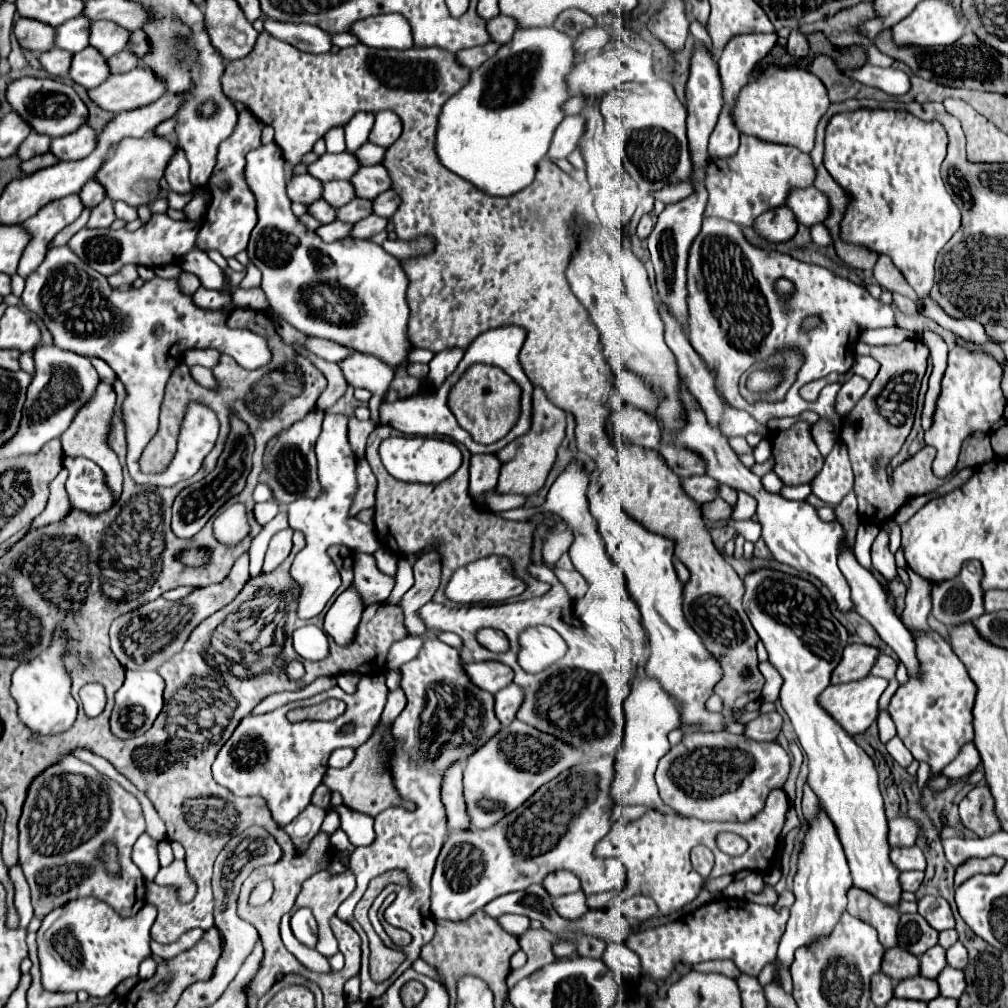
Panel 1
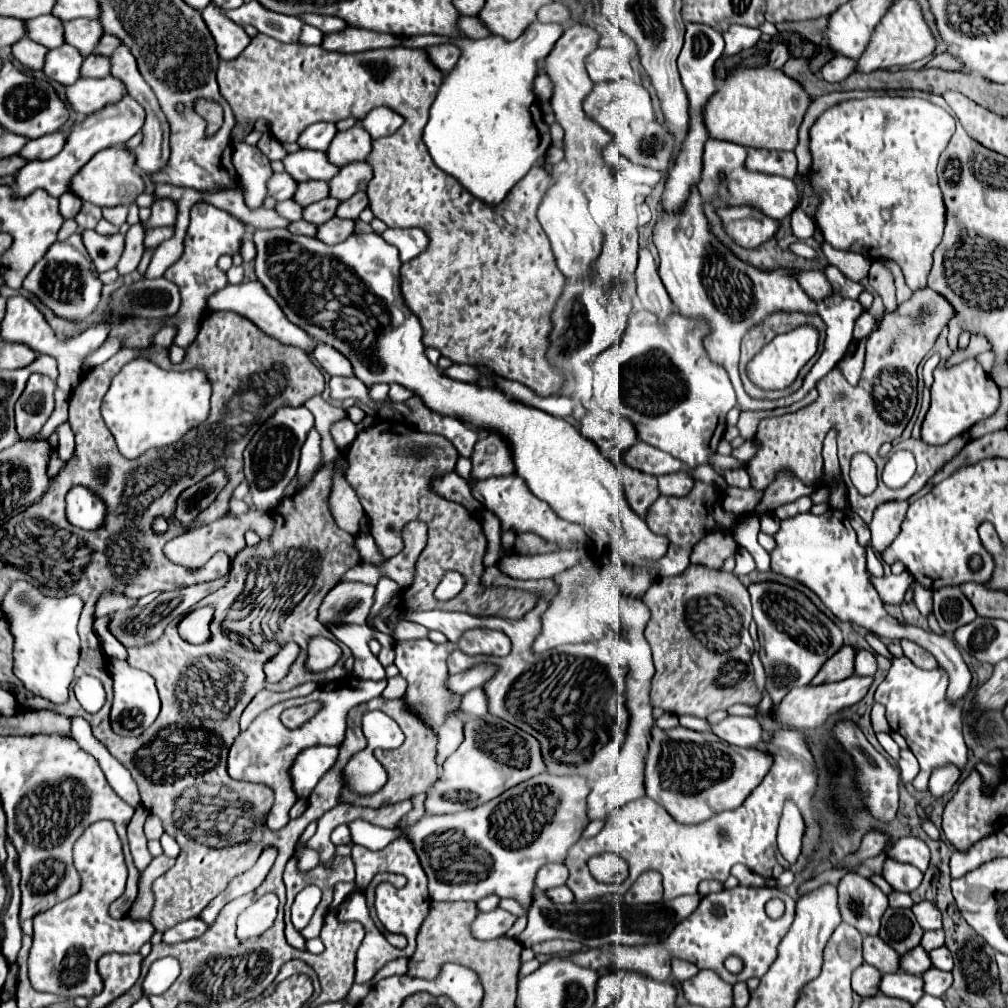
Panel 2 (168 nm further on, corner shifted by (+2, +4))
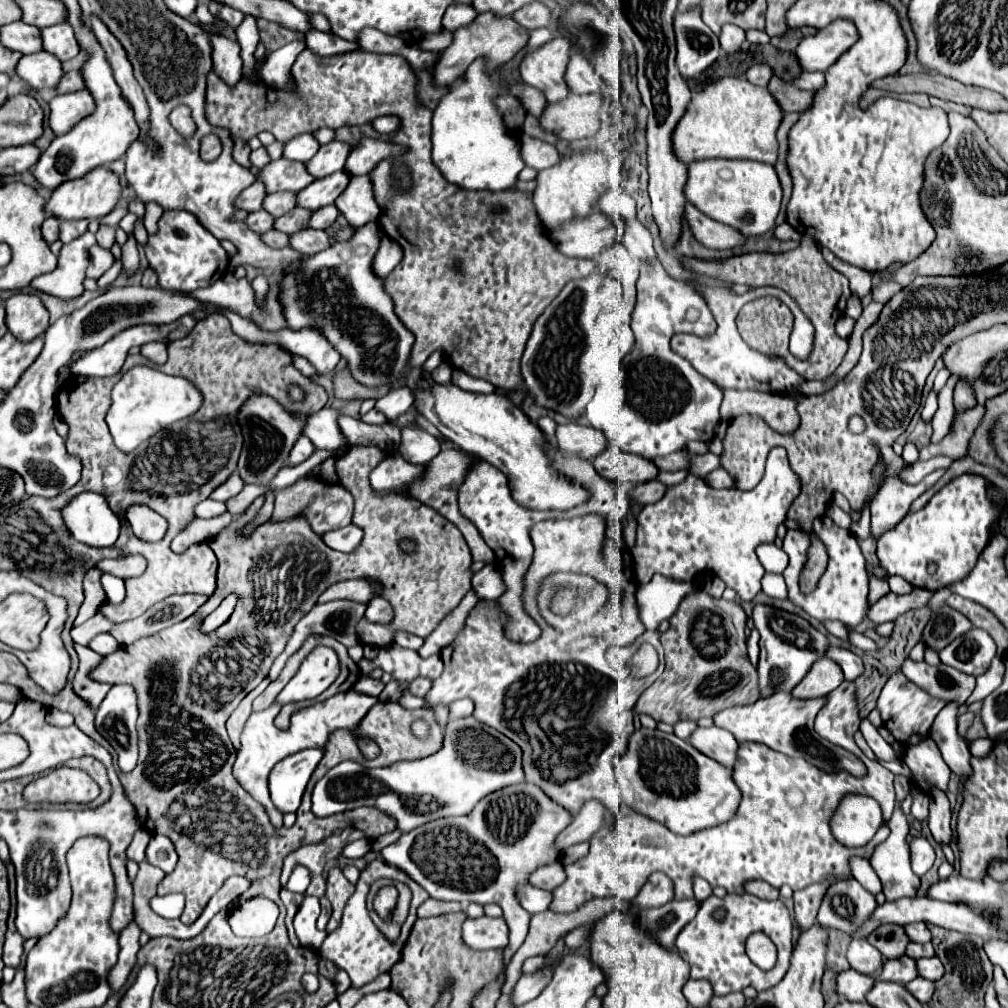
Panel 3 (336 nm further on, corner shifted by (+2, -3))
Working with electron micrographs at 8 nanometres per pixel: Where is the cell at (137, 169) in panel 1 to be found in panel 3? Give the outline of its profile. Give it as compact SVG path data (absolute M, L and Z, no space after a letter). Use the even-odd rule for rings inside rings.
M98 167L98 169L90 171L86 177L80 177L80 179L74 179L74 181L64 181L62 185L58 185L50 193L50 197L44 205L44 213L56 217L58 221L92 219L92 217L100 219L116 207L116 203L120 199L120 191L122 191L122 187L120 187L118 177L112 171L108 171L106 167Z

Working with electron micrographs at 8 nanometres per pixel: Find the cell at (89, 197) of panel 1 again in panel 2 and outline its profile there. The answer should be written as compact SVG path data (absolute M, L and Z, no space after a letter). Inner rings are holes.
M66 192L60 196L60 210L62 210L62 216L64 218L74 218L78 214L78 210L82 208L82 198L72 194L72 192Z

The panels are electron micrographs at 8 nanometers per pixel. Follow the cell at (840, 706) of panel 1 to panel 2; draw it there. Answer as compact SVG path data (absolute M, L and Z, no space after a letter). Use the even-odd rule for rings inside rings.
M850 676L846 680L840 682L832 682L832 684L820 684L820 686L802 686L802 688L794 688L790 690L790 694L786 694L786 698L780 704L774 704L774 722L782 724L782 726L792 726L792 728L800 728L800 730L808 730L808 728L820 728L824 726L830 716L842 712L844 708L850 708L854 704L858 704L870 690L874 678L870 676Z

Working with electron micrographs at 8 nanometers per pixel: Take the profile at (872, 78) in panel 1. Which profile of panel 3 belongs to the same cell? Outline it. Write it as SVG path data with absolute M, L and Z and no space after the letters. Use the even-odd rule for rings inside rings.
M800 73L796 79L794 79L794 85L798 89L806 89L806 91L816 91L820 85L822 85L824 77L822 73Z

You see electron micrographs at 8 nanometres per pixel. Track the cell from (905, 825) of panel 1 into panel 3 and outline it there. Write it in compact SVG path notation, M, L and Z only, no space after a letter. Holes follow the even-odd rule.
M830 879L824 883L814 883L810 887L794 891L794 919L796 919L800 931L806 931L816 923L822 893L830 887L830 883L836 883L836 879Z

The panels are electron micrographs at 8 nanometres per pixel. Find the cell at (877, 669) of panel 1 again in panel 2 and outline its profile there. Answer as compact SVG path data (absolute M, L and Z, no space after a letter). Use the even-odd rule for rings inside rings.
M858 650L858 654L856 654L856 674L858 676L874 676L876 670L878 670L878 664L876 664L874 652Z

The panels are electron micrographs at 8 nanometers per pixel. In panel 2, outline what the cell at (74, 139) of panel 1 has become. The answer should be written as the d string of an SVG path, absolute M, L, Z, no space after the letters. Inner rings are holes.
M54 132L54 134L46 134L42 138L36 138L36 140L30 140L24 148L22 148L22 154L24 158L30 158L30 160L48 160L48 158L54 158L66 144L68 140L68 132Z

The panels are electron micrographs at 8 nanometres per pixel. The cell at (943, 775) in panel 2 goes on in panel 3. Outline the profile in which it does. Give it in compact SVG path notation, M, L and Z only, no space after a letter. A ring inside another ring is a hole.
M930 793L930 817L928 817L930 831L936 843L952 843L952 829L950 829L950 803L946 793Z

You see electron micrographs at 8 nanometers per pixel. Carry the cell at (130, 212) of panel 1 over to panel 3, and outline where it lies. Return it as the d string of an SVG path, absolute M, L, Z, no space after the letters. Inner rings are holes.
M102 225L98 231L96 231L96 241L102 249L110 249L114 245L114 227L106 227Z

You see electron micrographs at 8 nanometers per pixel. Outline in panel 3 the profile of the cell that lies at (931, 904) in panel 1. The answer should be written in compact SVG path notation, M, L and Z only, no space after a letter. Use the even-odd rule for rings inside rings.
M910 923L910 925L904 927L904 931L906 931L908 939L914 941L914 943L928 943L930 937L932 937L926 923Z

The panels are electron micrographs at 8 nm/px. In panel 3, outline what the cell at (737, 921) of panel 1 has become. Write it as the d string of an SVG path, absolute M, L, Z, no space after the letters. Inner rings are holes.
M748 893L726 895L722 899L710 895L706 901L700 903L698 915L680 931L676 939L676 949L690 963L690 979L710 981L714 995L728 995L734 991L742 991L744 987L754 987L760 993L780 983L782 977L786 975L792 955L792 929L794 925L790 919L790 911L780 899L764 901ZM716 909L726 911L722 921L712 917ZM754 931L766 933L778 949L778 963L770 971L762 971L756 965L752 965L744 951L746 937L752 935Z

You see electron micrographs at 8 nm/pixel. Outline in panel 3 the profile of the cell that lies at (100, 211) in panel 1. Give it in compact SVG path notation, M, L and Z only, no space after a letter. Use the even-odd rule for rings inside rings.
M80 219L80 221L62 221L60 223L60 241L62 243L70 243L76 237L80 237L82 233L86 233L88 229L88 221Z

